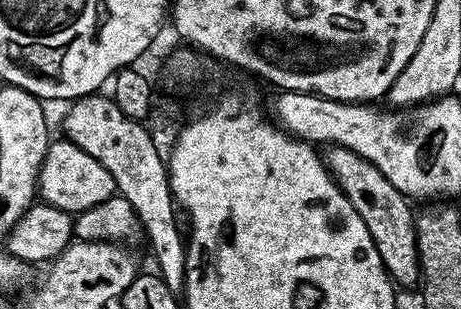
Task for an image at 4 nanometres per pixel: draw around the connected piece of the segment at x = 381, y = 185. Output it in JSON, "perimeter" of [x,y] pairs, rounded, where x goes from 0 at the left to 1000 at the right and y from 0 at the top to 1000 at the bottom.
{"perimeter":[[[716,472],[714,492],[703,492],[705,537],[714,563],[735,602],[740,621],[770,663],[770,689],[787,702],[787,728],[796,728],[796,754],[805,754],[805,780],[813,780],[813,806],[826,835],[826,854],[844,880],[846,903],[863,932],[887,929],[907,913],[913,896],[913,835],[905,816],[902,706],[894,683],[889,647],[805,521],[779,508],[751,476]]]}

